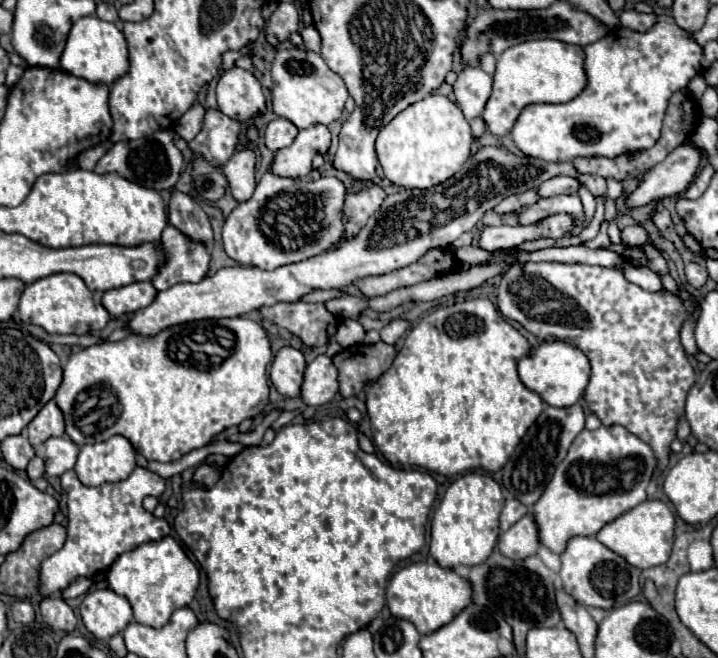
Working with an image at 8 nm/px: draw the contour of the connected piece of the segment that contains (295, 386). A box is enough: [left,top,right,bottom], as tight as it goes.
[271,348,307,398]

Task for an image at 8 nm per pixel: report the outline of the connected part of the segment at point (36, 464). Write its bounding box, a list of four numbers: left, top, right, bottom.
[27,456,45,480]

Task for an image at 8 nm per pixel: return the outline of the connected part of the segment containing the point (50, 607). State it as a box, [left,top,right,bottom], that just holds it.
[41,598,77,632]

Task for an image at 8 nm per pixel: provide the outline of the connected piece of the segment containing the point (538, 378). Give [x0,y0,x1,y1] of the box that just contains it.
[517,340,591,408]

